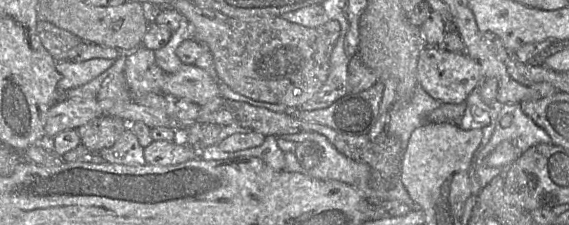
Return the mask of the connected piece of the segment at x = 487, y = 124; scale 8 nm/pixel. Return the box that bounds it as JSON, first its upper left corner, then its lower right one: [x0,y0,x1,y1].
[454,86,503,150]

